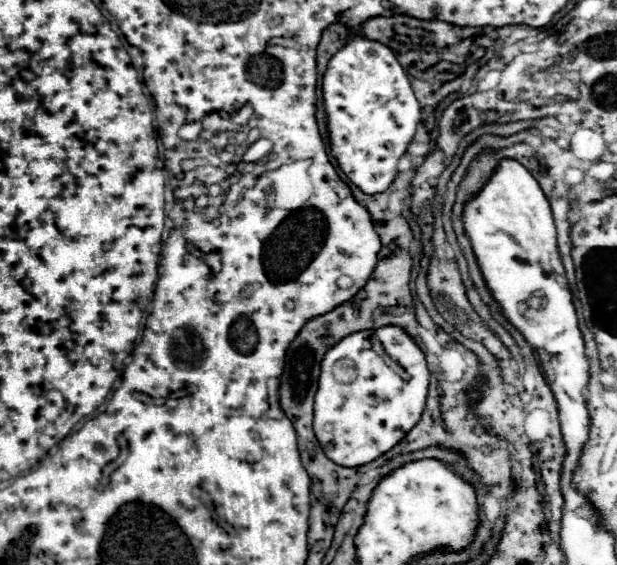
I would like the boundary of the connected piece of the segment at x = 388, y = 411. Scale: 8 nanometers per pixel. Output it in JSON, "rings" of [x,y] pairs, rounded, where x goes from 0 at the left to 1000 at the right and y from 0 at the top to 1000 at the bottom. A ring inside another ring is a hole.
{"rings":[[[622,579],[609,589],[571,589],[532,618],[519,650],[509,704],[507,759],[519,788],[528,795],[528,809],[548,823],[583,827],[606,816],[648,784],[681,745],[697,660],[687,625],[668,596],[655,589],[655,582]],[[632,586],[642,593],[632,593]],[[603,593],[616,600],[626,632],[609,628],[603,618]],[[635,639],[642,639],[655,657],[642,657],[642,642]]]}

